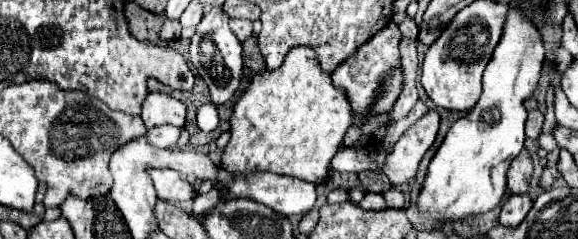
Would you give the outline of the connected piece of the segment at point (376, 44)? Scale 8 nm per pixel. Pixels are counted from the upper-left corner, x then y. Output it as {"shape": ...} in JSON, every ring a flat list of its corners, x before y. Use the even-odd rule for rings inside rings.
{"shape":[[388,22,378,34,374,34,374,38,364,42,358,48,358,52,354,52,346,62,342,62,342,66,338,66,338,70,332,72,332,84,336,88,342,88,348,96,348,102,354,112,354,126,362,124,362,120,368,116,370,108,380,98,384,78,394,68,400,66,400,40,402,40,402,34,400,34,396,22]]}

